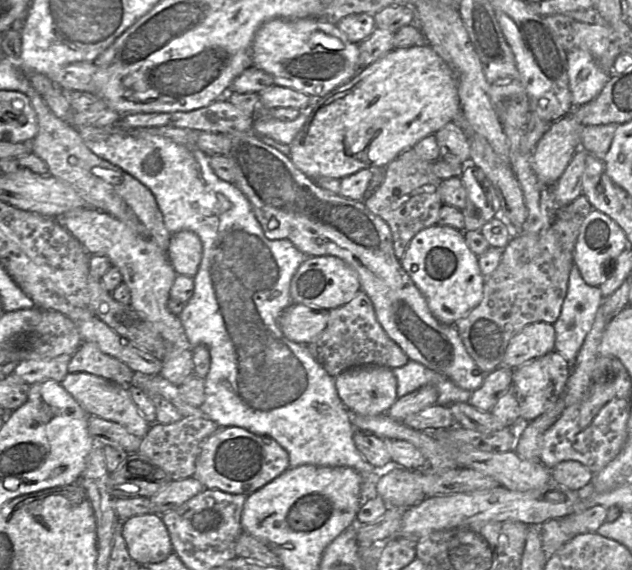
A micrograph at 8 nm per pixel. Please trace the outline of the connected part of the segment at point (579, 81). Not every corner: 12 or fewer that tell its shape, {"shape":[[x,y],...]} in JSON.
{"shape":[[567,52],[574,108],[593,101],[611,76],[589,52]]}

